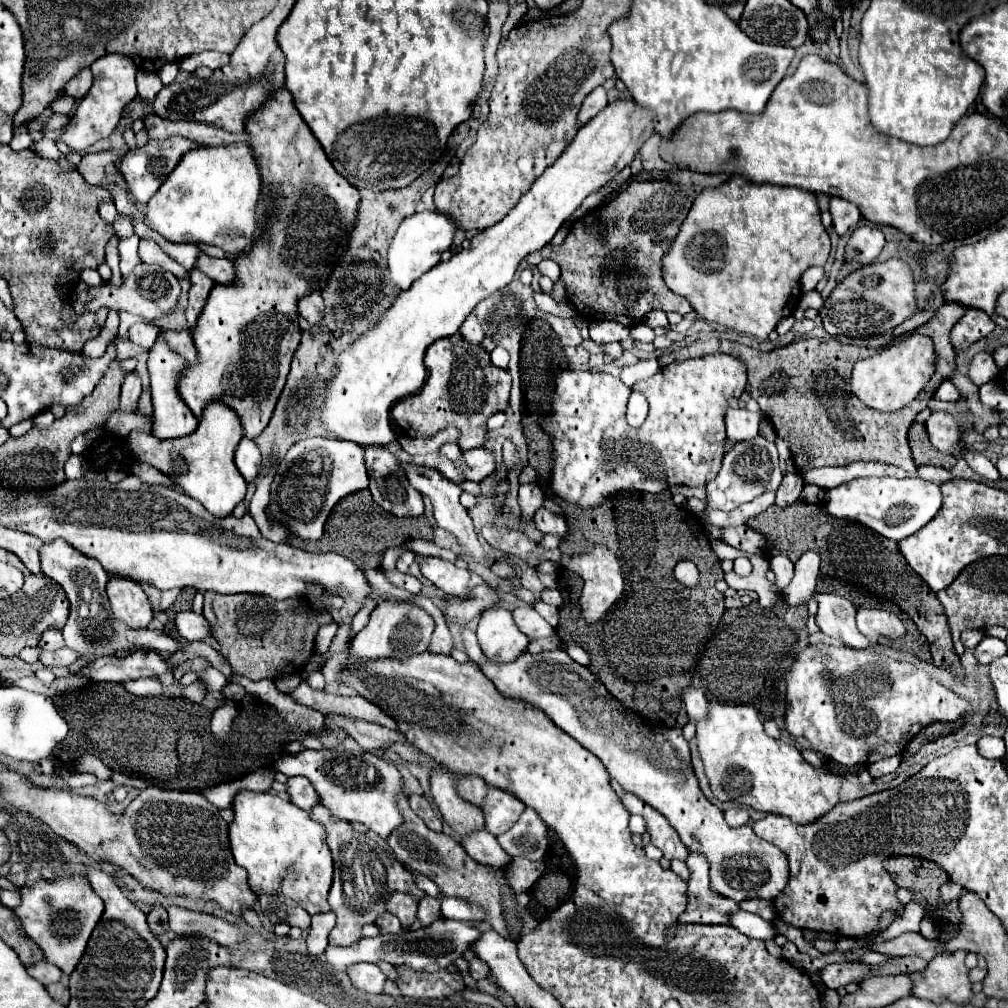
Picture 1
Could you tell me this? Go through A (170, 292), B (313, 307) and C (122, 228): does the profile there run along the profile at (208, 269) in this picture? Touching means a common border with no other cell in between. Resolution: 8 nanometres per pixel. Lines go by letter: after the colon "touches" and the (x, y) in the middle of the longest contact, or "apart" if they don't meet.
A: apart
B: apart
C: apart

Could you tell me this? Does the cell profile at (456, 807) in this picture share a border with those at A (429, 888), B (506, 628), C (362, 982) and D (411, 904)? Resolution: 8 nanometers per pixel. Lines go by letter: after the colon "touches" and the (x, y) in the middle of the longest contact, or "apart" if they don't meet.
A: apart
B: apart
C: apart
D: apart

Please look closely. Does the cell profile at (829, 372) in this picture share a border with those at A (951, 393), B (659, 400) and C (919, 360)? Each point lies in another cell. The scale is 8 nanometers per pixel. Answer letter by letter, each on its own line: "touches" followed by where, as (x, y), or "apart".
A: touches (939, 385)
B: touches (746, 370)
C: touches (912, 400)

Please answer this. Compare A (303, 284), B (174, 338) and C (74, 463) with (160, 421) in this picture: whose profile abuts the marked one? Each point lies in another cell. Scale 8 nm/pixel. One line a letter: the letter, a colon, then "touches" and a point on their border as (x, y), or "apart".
A: touches (181, 396)
B: touches (175, 351)
C: apart

